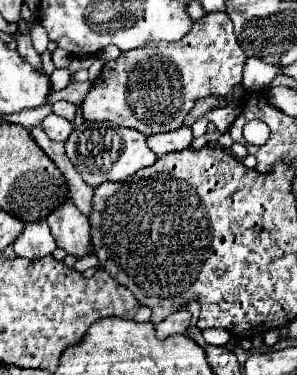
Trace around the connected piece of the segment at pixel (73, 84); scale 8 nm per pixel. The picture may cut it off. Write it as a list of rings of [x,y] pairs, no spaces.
[[[71,79],[63,91],[51,91],[47,100],[50,105],[58,100],[71,101],[71,103],[75,103],[75,105],[81,105],[81,101],[83,101],[85,95],[89,93],[89,89],[91,89],[91,83],[89,83],[89,81],[87,81],[87,83],[79,83],[79,81],[73,81],[73,79]]]

